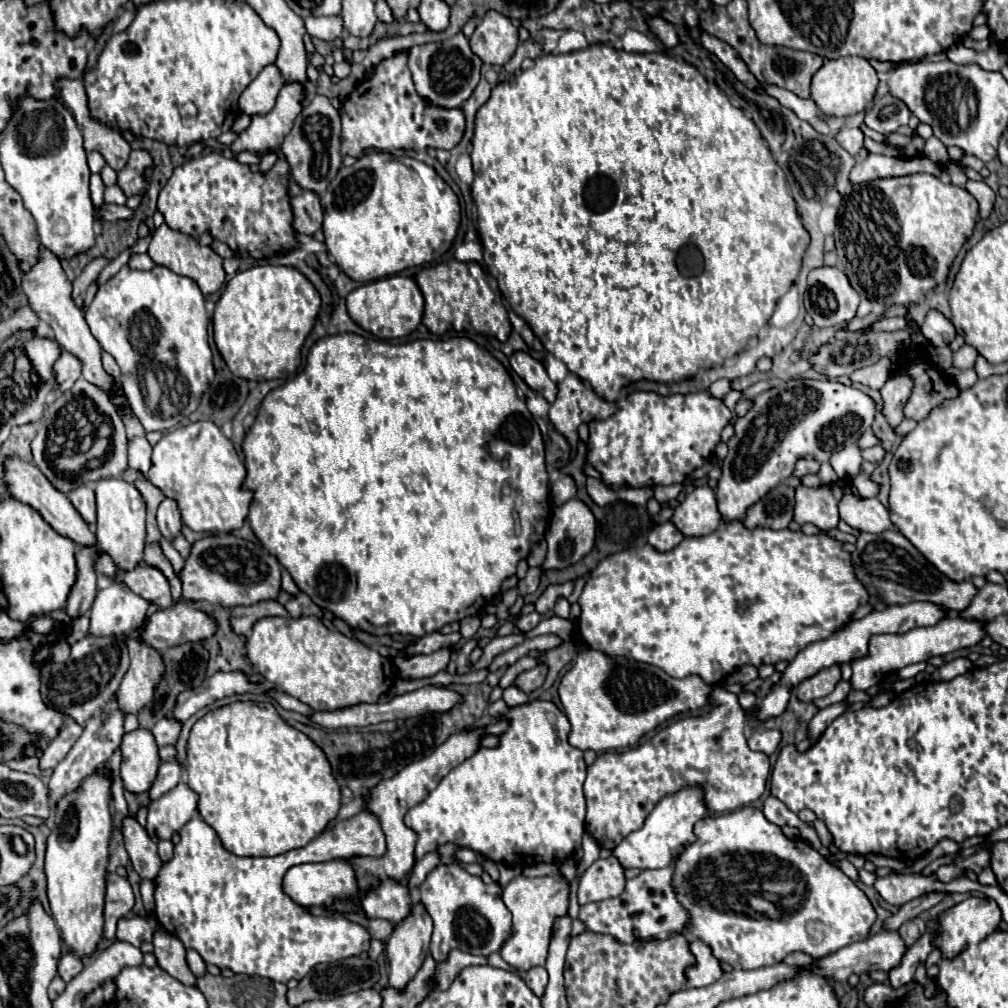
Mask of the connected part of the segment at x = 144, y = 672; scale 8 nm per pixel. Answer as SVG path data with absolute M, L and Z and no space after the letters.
M126 634L117 635L116 639L128 646L132 660L116 696L126 714L138 714L140 708L154 696L154 688L160 682L164 664L160 664L160 654L154 648L148 648L144 642Z

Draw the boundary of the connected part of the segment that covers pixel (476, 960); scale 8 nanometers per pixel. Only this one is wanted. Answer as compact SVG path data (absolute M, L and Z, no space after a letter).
M452 952L452 956L448 956L448 960L444 960L444 964L436 966L436 988L448 990L450 984L462 972L462 968L472 966L472 964L488 964L488 958L468 954L468 952Z

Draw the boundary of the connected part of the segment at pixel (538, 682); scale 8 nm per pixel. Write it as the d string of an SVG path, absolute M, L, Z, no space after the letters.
M538 664L536 668L532 668L532 670L528 670L528 672L522 672L522 674L514 680L514 686L520 688L522 692L530 694L530 692L538 690L538 688L544 684L546 672L548 672L548 666L546 666L546 664Z

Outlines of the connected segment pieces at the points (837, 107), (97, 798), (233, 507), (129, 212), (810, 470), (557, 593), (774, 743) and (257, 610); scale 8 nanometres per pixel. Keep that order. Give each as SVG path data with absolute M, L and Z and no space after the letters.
M846 56L838 60L828 60L812 78L812 100L826 116L854 116L874 100L878 88L878 74L872 64L860 56Z
M108 770L92 772L86 776L80 786L56 802L54 826L46 842L46 878L48 878L48 900L56 924L62 930L62 940L78 956L90 956L102 938L102 910L104 910L104 892L106 892L106 866L108 866L108 844L112 834L112 778Z
M210 420L194 422L164 434L154 446L148 478L168 498L180 504L184 524L196 532L232 532L242 528L248 516L252 492L244 490L244 462L232 442Z
M104 204L104 208L102 208L102 220L116 222L116 220L130 220L130 218L134 218L134 210L128 206Z
M804 458L804 460L798 460L796 462L796 470L794 470L794 476L804 476L804 474L818 474L820 470L820 462L812 460L812 458Z
M566 582L561 585L550 585L535 602L535 610L544 615L549 610L554 608L554 605L558 598L568 598L573 592L574 584L572 582Z
M754 730L752 736L748 738L748 746L752 750L758 750L758 752L764 752L766 756L770 756L778 748L780 740L782 740L780 730Z
M274 600L264 602L264 604L254 604L254 606L248 606L248 608L232 608L230 610L232 632L248 636L248 628L252 632L252 626L260 618L266 618L266 616L288 616L288 614L286 614L284 606L278 604L278 602L274 602Z

